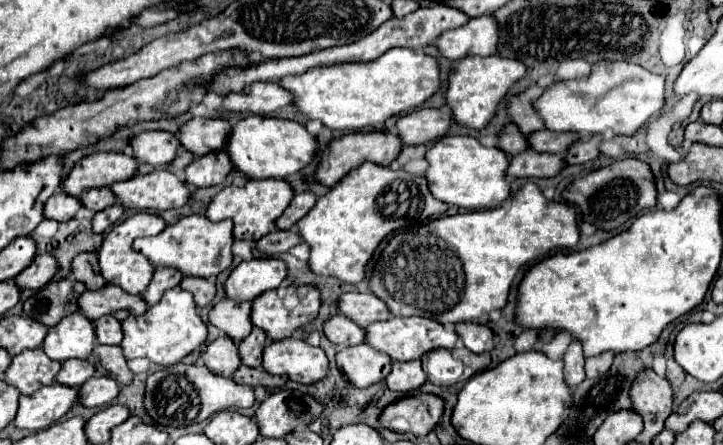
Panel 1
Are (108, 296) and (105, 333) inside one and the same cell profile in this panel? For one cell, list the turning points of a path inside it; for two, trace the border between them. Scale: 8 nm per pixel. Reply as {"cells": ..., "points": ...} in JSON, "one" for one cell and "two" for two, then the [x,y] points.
{"cells":"two","points":[[94,322],[98,318],[103,318],[104,316],[110,315],[111,317],[117,318],[122,323]]}

